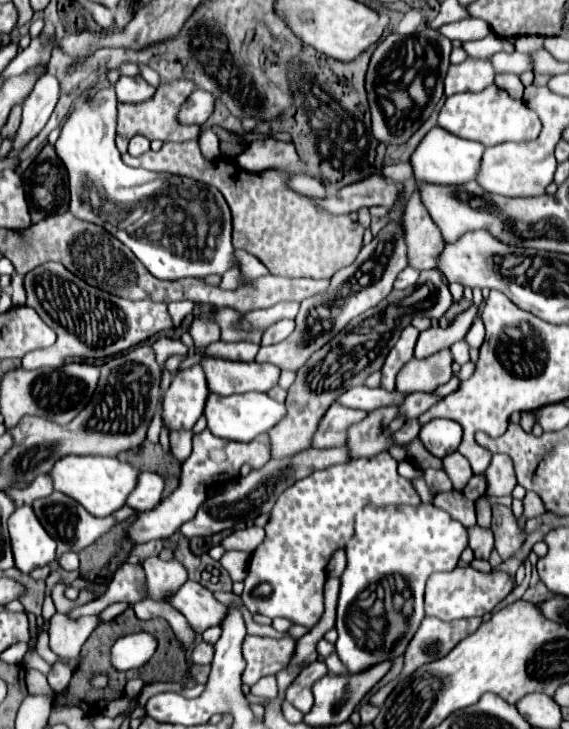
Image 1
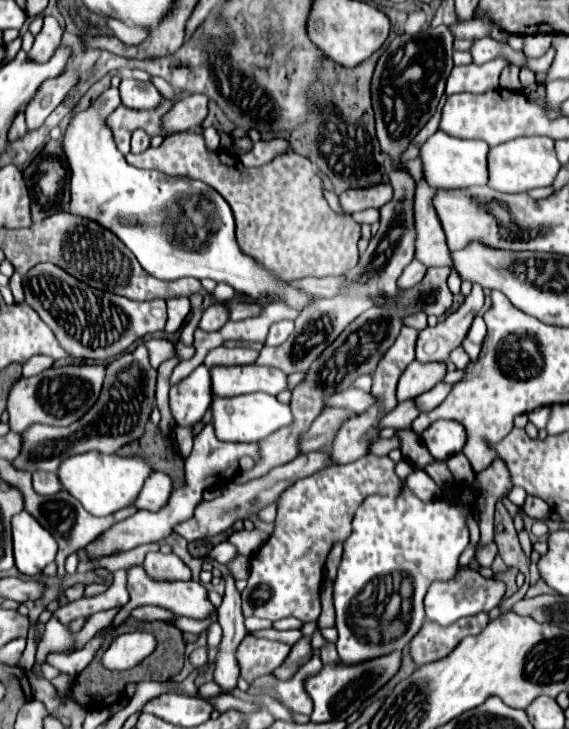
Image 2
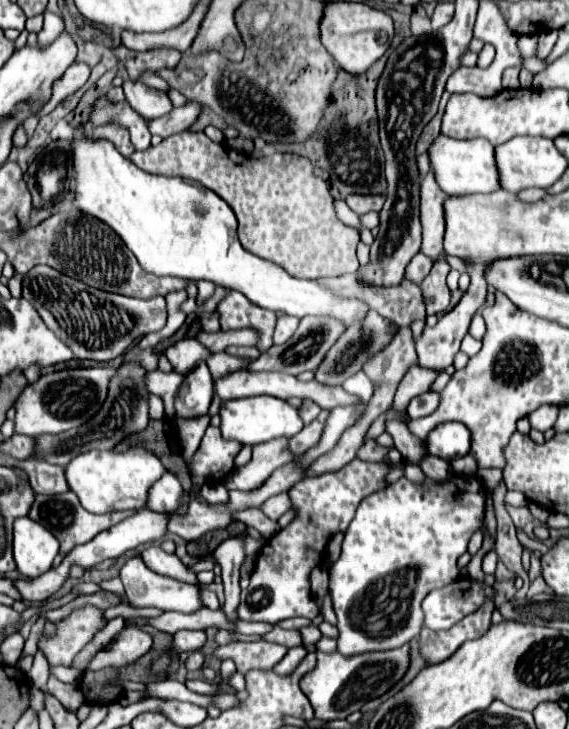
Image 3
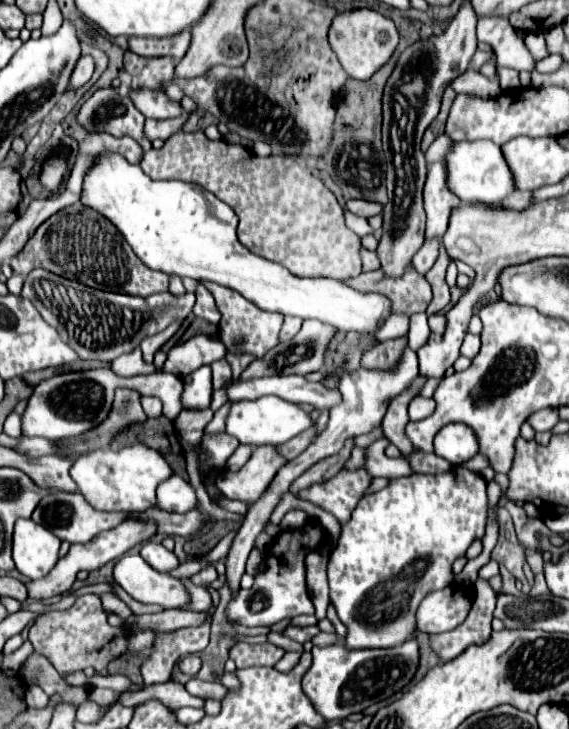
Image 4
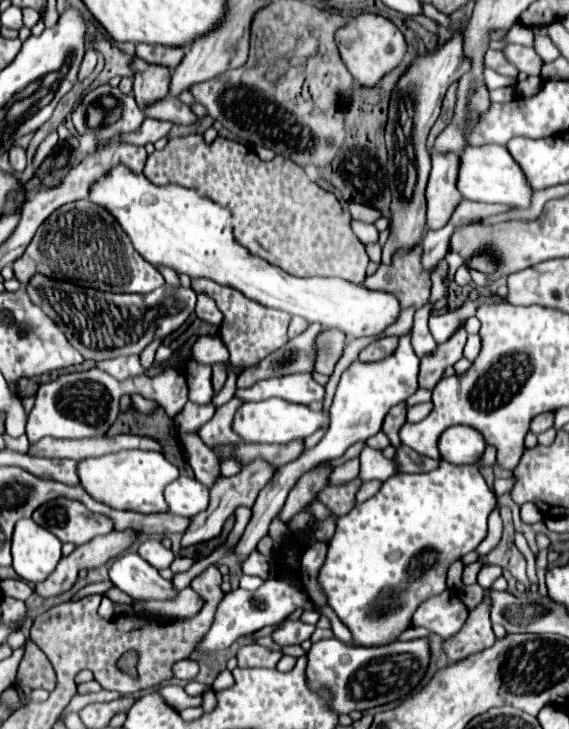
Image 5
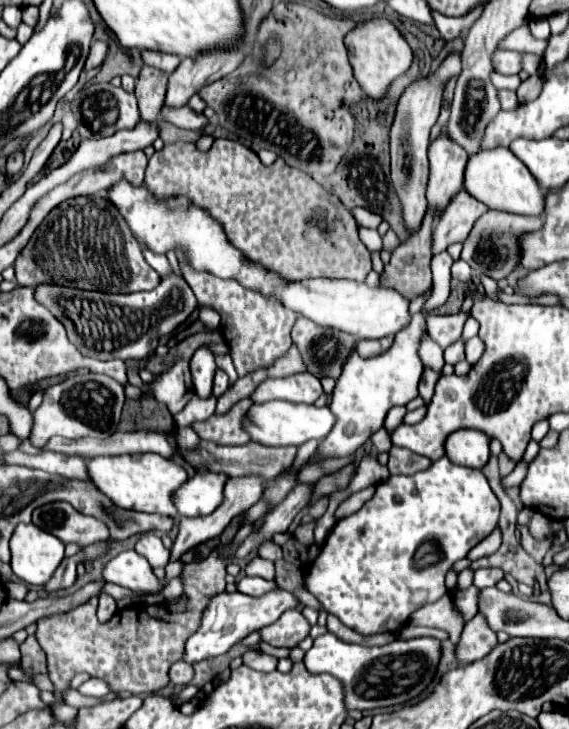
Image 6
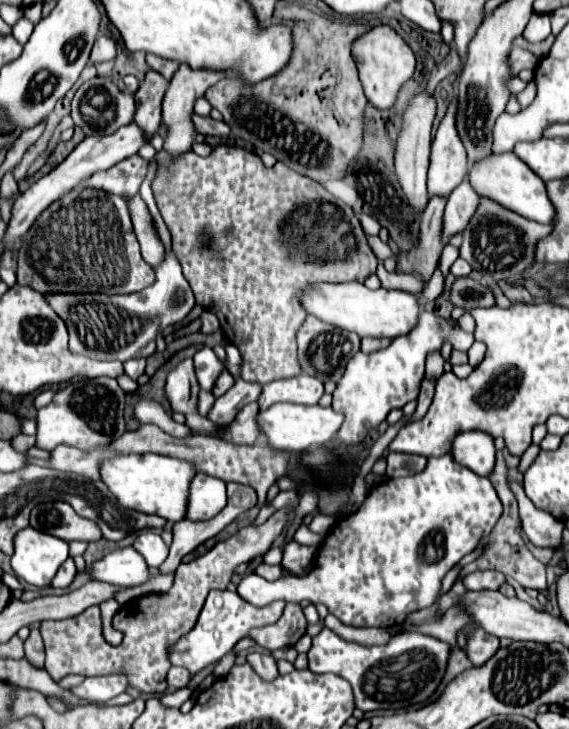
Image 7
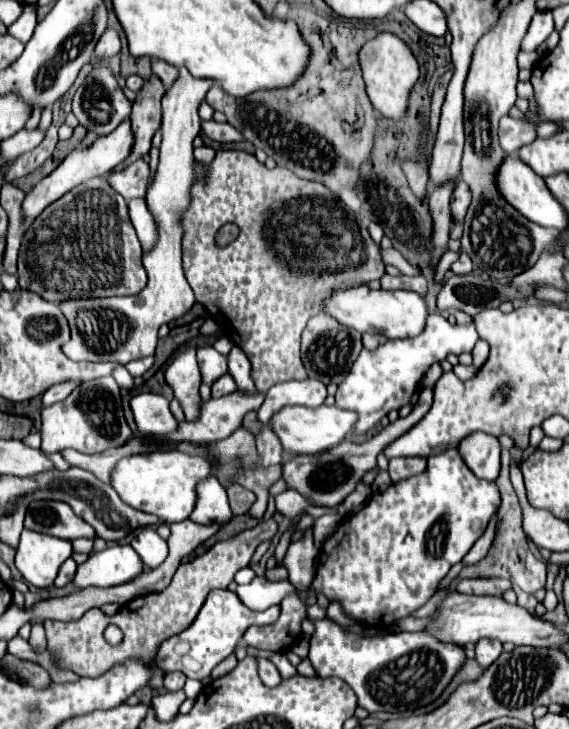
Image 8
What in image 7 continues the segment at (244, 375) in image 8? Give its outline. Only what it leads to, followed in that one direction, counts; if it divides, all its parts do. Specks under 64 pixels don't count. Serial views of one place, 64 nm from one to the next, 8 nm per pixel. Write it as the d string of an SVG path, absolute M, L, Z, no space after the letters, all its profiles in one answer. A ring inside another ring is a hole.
M226 342L224 348L226 348L226 354L228 354L228 370L230 370L230 374L232 374L234 378L240 378L240 362L242 362L240 352L238 352L236 346L230 344L230 342Z

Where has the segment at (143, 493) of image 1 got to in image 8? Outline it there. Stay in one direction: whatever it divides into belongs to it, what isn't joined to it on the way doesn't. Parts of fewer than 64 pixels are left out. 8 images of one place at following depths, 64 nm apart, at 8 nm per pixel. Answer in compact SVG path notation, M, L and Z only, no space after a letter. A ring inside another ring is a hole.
M216 476L200 480L200 484L196 484L196 494L198 494L196 508L190 514L192 522L210 524L210 522L228 522L232 518L226 488L218 482Z

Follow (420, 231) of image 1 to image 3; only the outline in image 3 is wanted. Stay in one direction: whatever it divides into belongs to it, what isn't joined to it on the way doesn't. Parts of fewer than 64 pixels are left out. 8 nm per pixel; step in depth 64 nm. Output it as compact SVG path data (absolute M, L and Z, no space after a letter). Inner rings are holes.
M428 172L420 183L420 224L422 224L422 248L420 252L424 252L424 256L428 256L432 262L438 262L438 258L444 256L444 260L464 272L464 262L460 258L448 256L442 248L442 240L444 240L444 210L442 210L442 202L444 202L446 194L440 190L440 186L434 180L434 174Z

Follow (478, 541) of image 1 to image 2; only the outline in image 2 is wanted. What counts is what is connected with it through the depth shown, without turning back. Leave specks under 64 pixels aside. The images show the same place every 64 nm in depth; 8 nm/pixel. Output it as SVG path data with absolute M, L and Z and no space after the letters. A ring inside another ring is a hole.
M490 542L486 546L476 546L476 560L480 566L492 566L492 560L496 556L496 544Z

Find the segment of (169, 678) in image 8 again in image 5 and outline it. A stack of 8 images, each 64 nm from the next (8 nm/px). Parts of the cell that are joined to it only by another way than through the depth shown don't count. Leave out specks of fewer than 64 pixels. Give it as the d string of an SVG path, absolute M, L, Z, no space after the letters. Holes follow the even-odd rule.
M192 658L180 660L174 664L174 676L176 678L184 678L184 680L194 680L198 674L198 662Z

